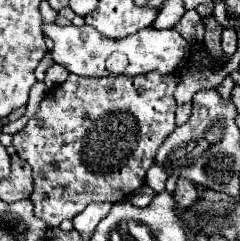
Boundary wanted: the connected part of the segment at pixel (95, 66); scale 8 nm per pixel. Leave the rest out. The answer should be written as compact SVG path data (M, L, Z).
M43 24L43 34L55 42L51 50L51 60L71 74L77 76L139 76L153 70L161 74L177 72L187 62L189 42L177 30L155 30L145 28L135 32L133 36L125 36L123 40L113 40L97 34L95 28L89 26L57 26L57 24Z

